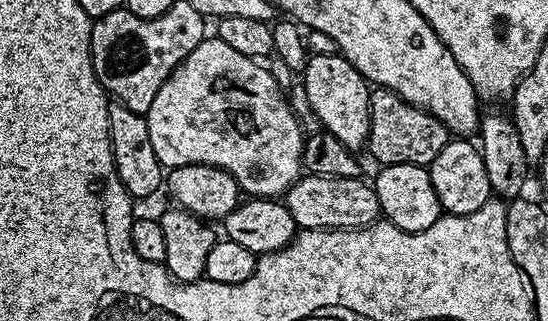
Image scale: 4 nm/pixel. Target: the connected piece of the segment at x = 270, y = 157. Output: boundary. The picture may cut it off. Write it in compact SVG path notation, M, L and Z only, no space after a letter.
M205 37L190 56L176 65L166 84L158 88L158 96L154 96L150 103L146 117L154 156L158 156L165 168L190 164L217 166L234 176L245 195L279 199L302 176L306 137L305 131L300 131L300 122L291 104L284 98L285 91L280 90L277 81L270 76L267 65L242 56L242 52L230 48L230 44L221 38Z

